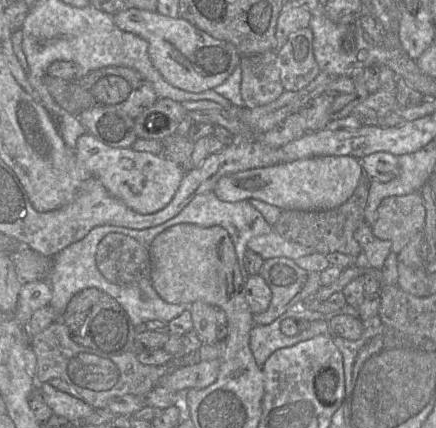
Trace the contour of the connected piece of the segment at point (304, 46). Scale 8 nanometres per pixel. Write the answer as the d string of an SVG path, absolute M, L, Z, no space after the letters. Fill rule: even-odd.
M307 27L292 33L276 52L276 67L283 89L298 92L320 73L313 54L313 33Z

